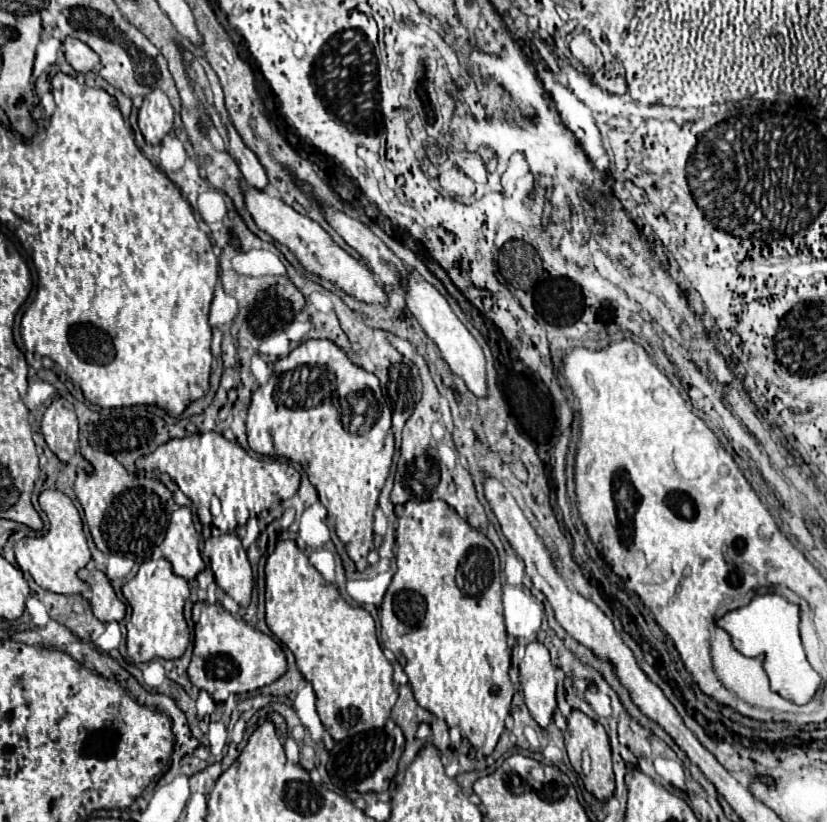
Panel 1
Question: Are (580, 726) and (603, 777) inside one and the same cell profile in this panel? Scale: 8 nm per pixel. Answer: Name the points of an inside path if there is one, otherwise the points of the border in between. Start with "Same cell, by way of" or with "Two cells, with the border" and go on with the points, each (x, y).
Same cell, by way of (594, 749)

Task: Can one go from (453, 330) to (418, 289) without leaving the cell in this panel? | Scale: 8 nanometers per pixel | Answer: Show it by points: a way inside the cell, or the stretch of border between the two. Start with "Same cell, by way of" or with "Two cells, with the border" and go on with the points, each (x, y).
Same cell, by way of (437, 310)

